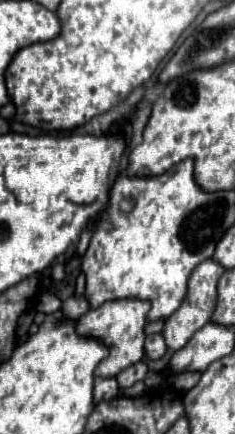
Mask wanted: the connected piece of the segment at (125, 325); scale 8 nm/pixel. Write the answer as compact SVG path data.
M116 299L88 311L78 319L76 327L82 335L96 335L96 339L104 339L104 343L108 343L110 349L108 359L100 361L100 365L96 367L96 375L116 377L124 367L130 367L132 363L138 363L144 357L144 339L146 339L144 325L146 325L148 311L150 311L150 301Z

